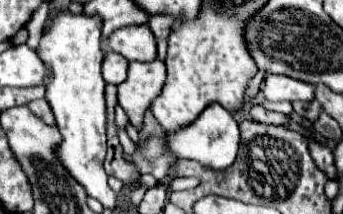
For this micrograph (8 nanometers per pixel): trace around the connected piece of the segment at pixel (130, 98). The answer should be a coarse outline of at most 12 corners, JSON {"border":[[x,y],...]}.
{"border":[[164,61],[130,63],[118,103],[134,127],[158,97]]}

